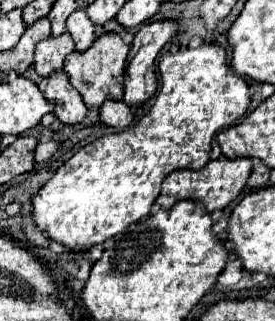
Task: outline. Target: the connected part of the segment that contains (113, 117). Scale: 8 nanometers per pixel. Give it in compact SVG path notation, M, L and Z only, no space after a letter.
M106 101L100 107L100 121L108 127L126 129L134 121L134 115L124 101Z

